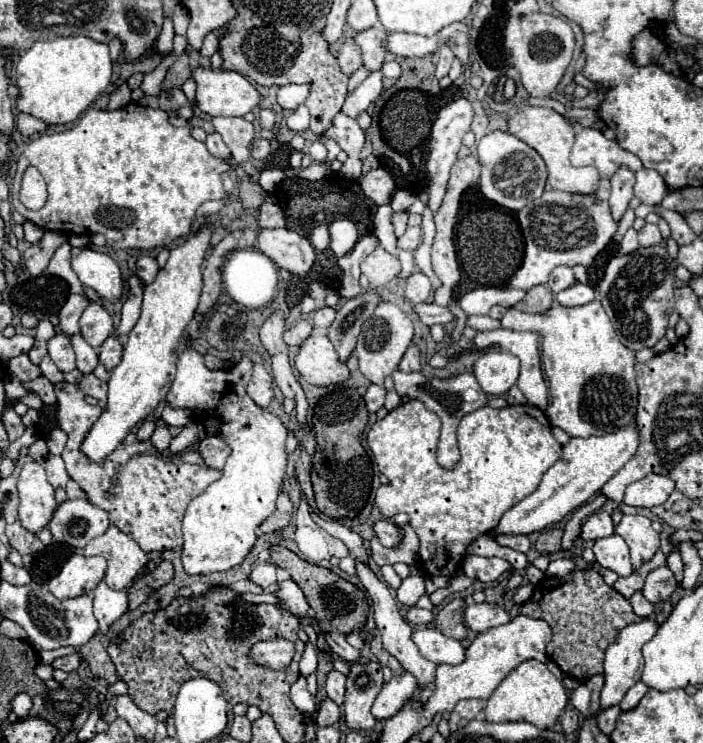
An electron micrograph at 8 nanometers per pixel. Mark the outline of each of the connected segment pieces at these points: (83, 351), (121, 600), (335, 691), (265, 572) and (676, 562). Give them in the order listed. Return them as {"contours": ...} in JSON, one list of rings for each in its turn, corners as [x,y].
{"contours":[[[[74,334],[70,338],[70,342],[72,342],[72,348],[78,358],[78,370],[82,374],[90,374],[94,370],[94,366],[98,364],[98,352],[90,344],[86,344],[80,334]]],[[[100,582],[92,594],[94,594],[94,616],[100,624],[100,632],[106,634],[108,628],[128,610],[126,592],[110,590],[106,582]]],[[[330,670],[328,672],[328,678],[326,678],[326,694],[328,698],[332,698],[338,706],[344,702],[344,682],[346,682],[346,676],[342,672],[336,672],[336,670]]],[[[264,562],[264,564],[254,564],[252,572],[248,574],[248,580],[252,580],[254,584],[268,588],[270,584],[276,582],[276,566],[272,562]]],[[[678,546],[672,548],[672,552],[668,554],[668,568],[676,574],[676,580],[682,580],[682,558],[680,558],[680,550]]]]}

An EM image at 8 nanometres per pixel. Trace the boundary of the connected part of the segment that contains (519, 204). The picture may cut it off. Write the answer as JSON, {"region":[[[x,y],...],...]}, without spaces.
{"region":[[[494,130],[490,134],[486,134],[478,146],[476,146],[476,156],[482,164],[482,176],[480,176],[480,192],[508,208],[508,210],[520,210],[524,208],[530,200],[540,198],[544,192],[544,184],[546,184],[546,166],[544,160],[540,158],[540,154],[530,148],[526,142],[522,142],[520,138],[512,136],[510,132],[502,132],[502,130]]]}

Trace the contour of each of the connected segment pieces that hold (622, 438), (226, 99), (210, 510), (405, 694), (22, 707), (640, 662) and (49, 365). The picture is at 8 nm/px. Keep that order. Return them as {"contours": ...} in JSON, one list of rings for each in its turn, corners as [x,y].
{"contours":[[[[630,424],[628,428],[618,430],[614,434],[570,438],[570,442],[562,446],[564,450],[562,458],[546,470],[536,492],[532,492],[522,502],[518,502],[512,510],[508,510],[494,532],[496,534],[498,532],[500,534],[530,534],[530,532],[540,532],[560,522],[568,512],[586,504],[592,494],[600,492],[604,482],[612,478],[612,474],[616,474],[632,458],[632,454],[636,452],[636,446],[638,446],[636,424]]],[[[196,68],[196,102],[210,116],[244,116],[262,104],[262,94],[238,72]]],[[[194,348],[184,350],[176,360],[178,372],[170,394],[166,396],[166,404],[172,408],[188,408],[196,414],[202,414],[202,408],[208,408],[206,414],[214,414],[222,420],[218,436],[232,448],[222,478],[212,482],[204,496],[194,498],[186,508],[182,520],[182,564],[188,574],[210,574],[240,564],[256,542],[256,528],[276,508],[276,496],[286,474],[288,454],[284,442],[288,430],[276,414],[260,408],[246,394],[252,366],[252,360],[242,356],[232,368],[208,370],[202,354]]],[[[412,674],[394,676],[376,696],[372,704],[372,716],[376,720],[392,718],[412,698],[412,694],[416,694],[416,678],[412,678]]],[[[18,694],[14,698],[14,714],[18,718],[26,718],[30,714],[30,708],[32,708],[32,698],[28,694]]],[[[644,620],[644,622],[638,622],[638,624],[628,624],[616,638],[616,642],[612,646],[608,646],[606,650],[606,660],[604,660],[604,688],[602,688],[602,694],[600,694],[600,706],[602,708],[610,708],[610,706],[616,706],[624,694],[640,680],[640,674],[642,674],[642,668],[644,668],[644,658],[642,658],[642,646],[656,634],[658,630],[658,624],[652,622],[652,620]]],[[[46,354],[40,362],[40,370],[42,370],[42,376],[46,376],[52,384],[60,382],[60,370],[56,370],[56,364],[50,360],[50,356]]]]}

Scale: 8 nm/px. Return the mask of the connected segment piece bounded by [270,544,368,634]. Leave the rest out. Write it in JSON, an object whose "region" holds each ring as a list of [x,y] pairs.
{"region":[[[278,544],[270,546],[270,558],[276,566],[288,570],[292,580],[302,588],[304,596],[308,598],[310,608],[314,610],[314,618],[320,624],[322,632],[336,630],[336,632],[348,634],[352,630],[362,630],[364,628],[366,614],[368,614],[368,600],[366,600],[364,592],[358,590],[354,584],[336,576],[332,570],[326,570],[326,568],[320,568],[316,564],[310,564],[310,562],[302,560],[298,554],[294,554],[292,550],[288,550],[284,546],[278,546]]]}

